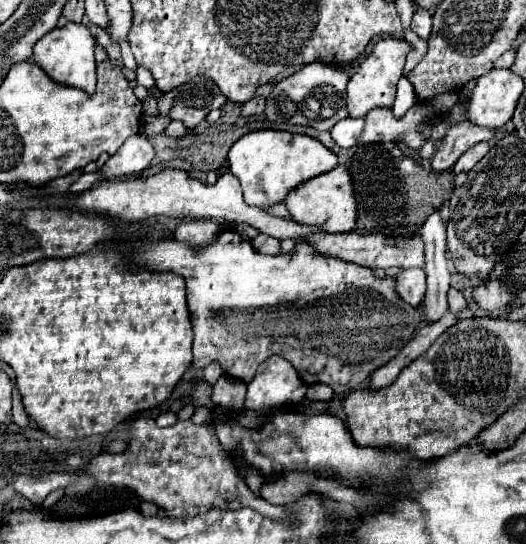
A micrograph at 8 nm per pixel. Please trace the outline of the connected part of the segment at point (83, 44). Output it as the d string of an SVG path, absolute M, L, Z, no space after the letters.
M68 22L64 28L54 28L34 46L34 62L58 84L96 92L96 60L94 60L94 38L84 24Z

